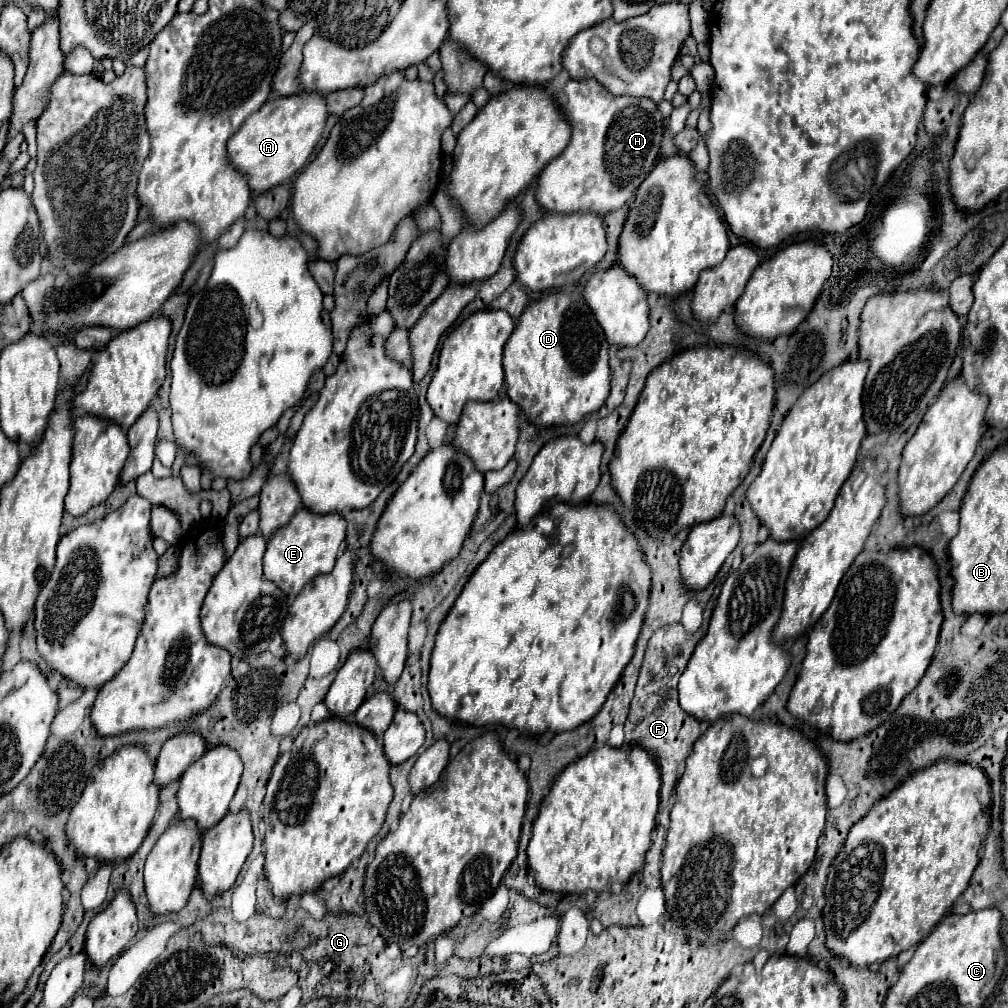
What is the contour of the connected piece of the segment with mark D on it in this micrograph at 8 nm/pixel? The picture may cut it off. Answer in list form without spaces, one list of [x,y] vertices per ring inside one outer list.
[[[558,290],[534,300],[520,316],[516,330],[504,348],[504,372],[508,384],[508,396],[522,410],[526,420],[534,426],[562,426],[576,424],[586,414],[596,412],[610,392],[610,366],[608,366],[608,342],[594,314],[586,306],[584,298],[576,292]]]

